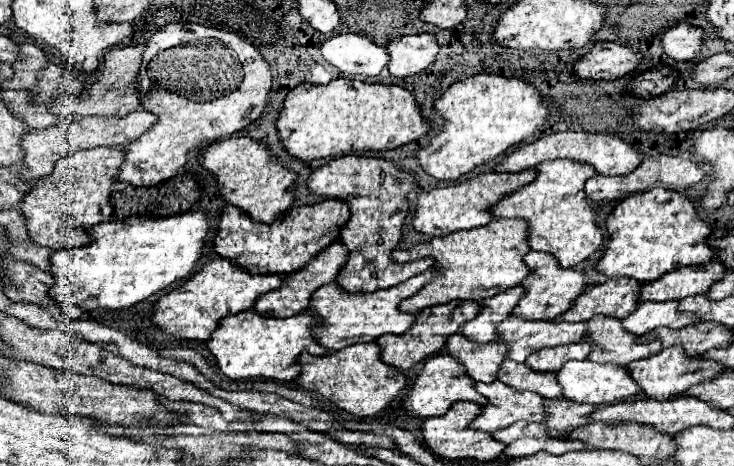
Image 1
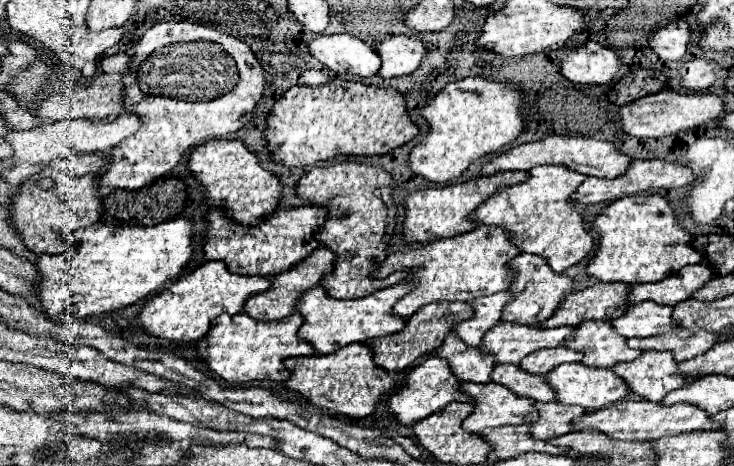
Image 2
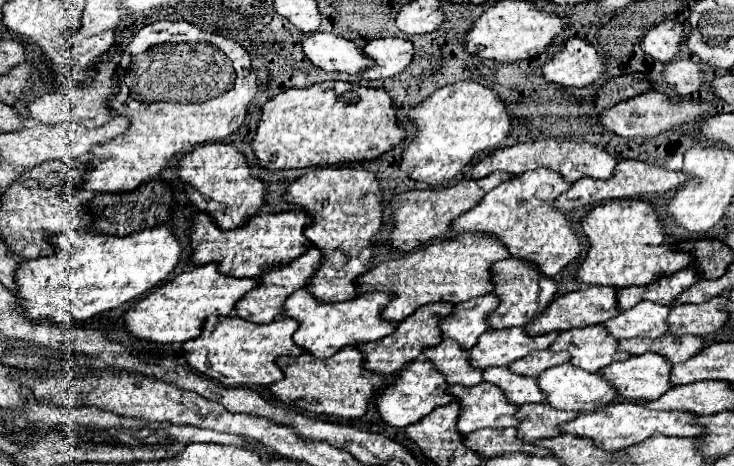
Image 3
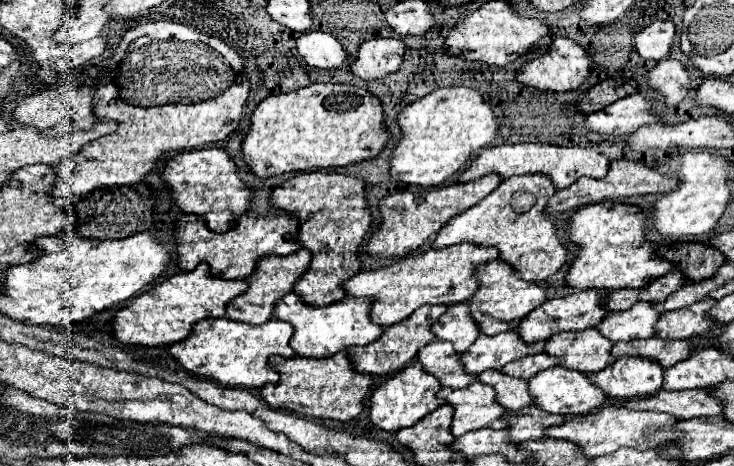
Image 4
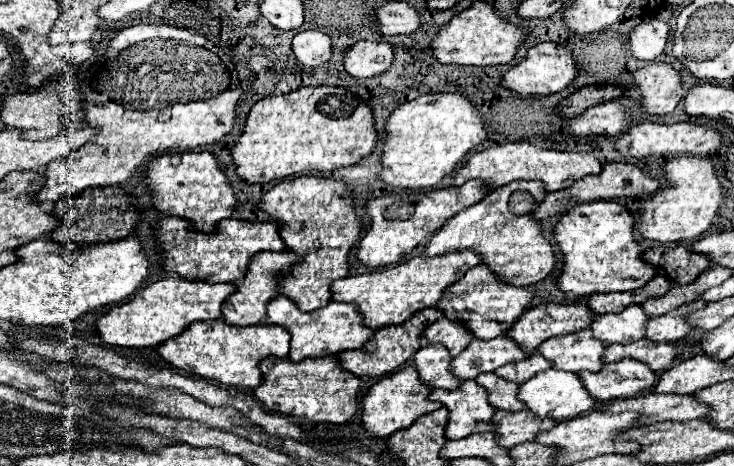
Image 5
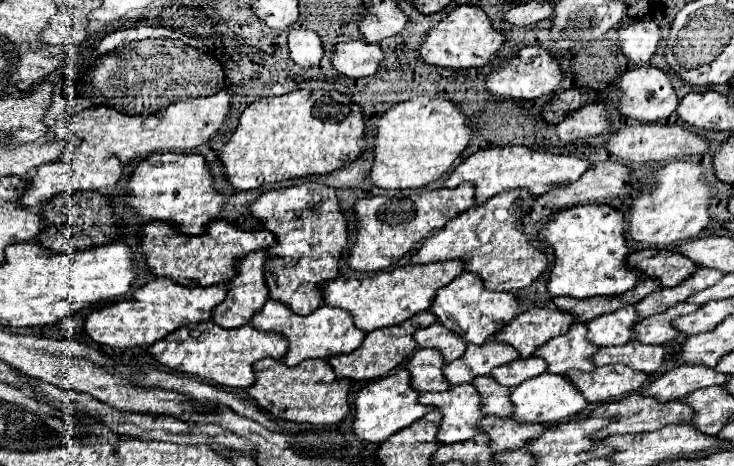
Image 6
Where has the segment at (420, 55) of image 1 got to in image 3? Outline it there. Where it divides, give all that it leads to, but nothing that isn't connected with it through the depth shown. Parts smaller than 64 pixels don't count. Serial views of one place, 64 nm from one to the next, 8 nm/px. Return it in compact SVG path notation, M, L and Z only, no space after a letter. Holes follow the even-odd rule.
M380 38L364 46L364 52L376 60L376 68L364 72L364 78L378 80L404 72L414 60L414 44L404 38Z

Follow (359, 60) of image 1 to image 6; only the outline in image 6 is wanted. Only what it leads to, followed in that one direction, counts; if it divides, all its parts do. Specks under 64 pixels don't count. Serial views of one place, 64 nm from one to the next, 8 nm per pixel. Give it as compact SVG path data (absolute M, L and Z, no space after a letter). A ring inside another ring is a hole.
M290 30L288 48L290 48L290 58L304 68L320 64L324 56L322 38L312 30Z

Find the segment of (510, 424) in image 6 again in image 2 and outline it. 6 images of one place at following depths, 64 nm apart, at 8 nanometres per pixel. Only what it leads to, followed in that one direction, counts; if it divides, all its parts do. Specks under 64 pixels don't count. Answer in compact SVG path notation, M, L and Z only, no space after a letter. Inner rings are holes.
M536 402L536 408L540 412L540 418L532 422L532 432L536 432L540 440L570 432L574 426L574 418L586 414L586 410L580 406L568 406L560 402Z

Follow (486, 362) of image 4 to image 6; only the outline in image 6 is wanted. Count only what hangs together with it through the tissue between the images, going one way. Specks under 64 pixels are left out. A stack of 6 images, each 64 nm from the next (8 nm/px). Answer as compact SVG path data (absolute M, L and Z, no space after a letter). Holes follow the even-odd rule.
M486 340L484 344L468 344L464 356L444 366L444 376L448 376L450 384L472 382L476 376L490 374L494 368L518 360L520 354L516 348L504 342Z

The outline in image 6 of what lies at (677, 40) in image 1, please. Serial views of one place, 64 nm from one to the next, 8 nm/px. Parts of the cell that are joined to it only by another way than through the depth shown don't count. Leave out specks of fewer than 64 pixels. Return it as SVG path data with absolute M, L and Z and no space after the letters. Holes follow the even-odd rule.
M634 22L620 26L620 48L632 62L650 62L662 40L662 26L656 22Z

